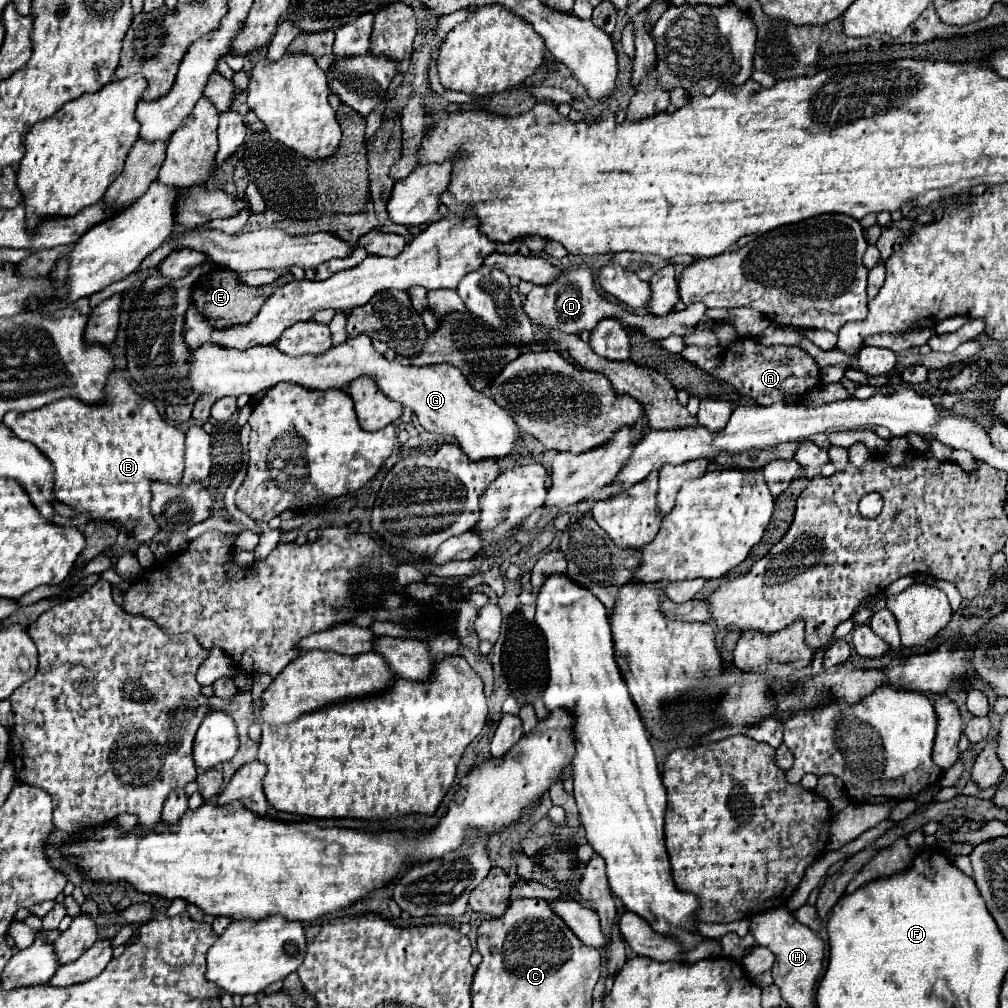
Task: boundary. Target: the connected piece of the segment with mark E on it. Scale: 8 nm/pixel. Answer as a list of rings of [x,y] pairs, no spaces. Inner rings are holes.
[[[215,269],[209,275],[209,279],[197,281],[191,301],[215,327],[231,327],[231,325],[239,325],[239,323],[249,323],[259,313],[259,309],[263,307],[267,297],[271,295],[271,289],[273,289],[273,285],[247,287],[237,281],[237,273],[227,271],[227,269]]]

